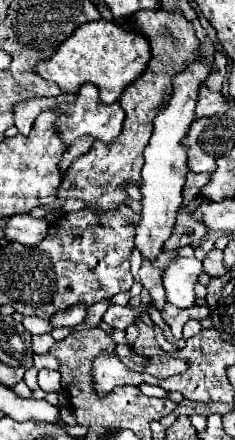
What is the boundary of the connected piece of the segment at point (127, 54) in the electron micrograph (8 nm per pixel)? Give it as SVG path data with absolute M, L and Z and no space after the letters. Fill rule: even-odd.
M97 20L87 22L79 30L73 32L73 38L67 38L57 54L37 66L37 74L45 80L57 82L65 92L75 94L85 82L91 82L101 92L101 102L113 104L119 100L123 90L133 84L139 74L145 72L145 66L151 60L151 46L149 40L113 20Z

